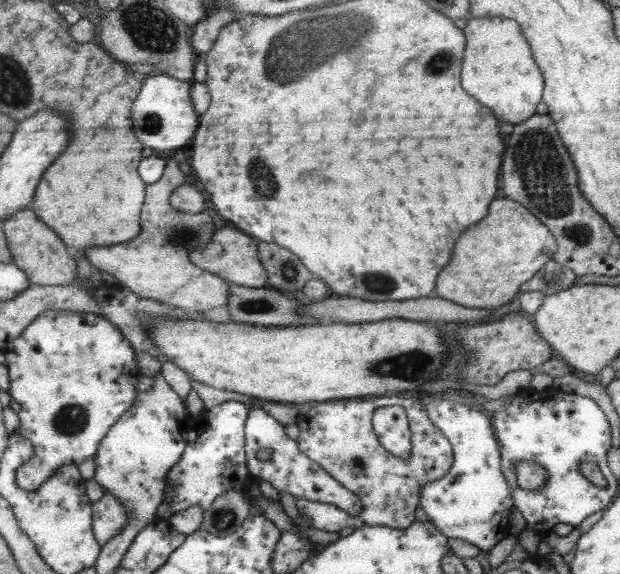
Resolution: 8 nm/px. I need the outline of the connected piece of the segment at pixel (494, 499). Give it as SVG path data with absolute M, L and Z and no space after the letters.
M431 400L424 409L452 444L454 461L449 474L421 487L419 507L447 538L461 538L488 551L510 534L509 514L514 507L509 483L500 470L500 448L491 420L479 408L465 406L463 400L461 404Z

